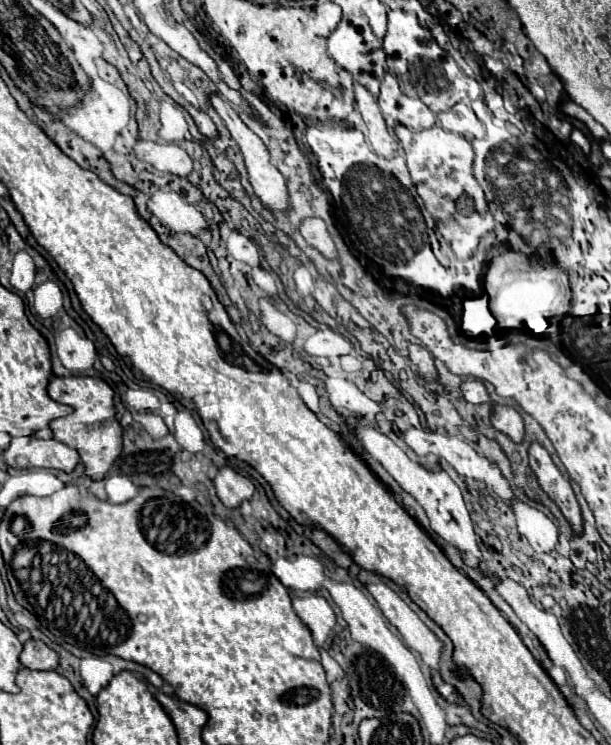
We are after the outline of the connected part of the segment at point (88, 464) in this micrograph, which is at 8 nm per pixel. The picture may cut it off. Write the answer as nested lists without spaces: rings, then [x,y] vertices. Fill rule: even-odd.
[[[53,376],[47,388],[49,396],[61,404],[73,406],[73,414],[53,420],[51,430],[53,438],[75,448],[85,462],[85,474],[91,480],[103,480],[117,460],[119,452],[123,450],[123,430],[121,424],[115,418],[115,406],[113,406],[113,390],[101,380],[101,378],[91,378],[91,376],[69,376],[69,378],[59,378]]]

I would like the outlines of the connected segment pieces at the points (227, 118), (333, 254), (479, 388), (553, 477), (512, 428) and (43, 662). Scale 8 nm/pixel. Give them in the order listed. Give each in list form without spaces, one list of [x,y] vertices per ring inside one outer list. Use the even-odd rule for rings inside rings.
[[[209,94],[209,100],[211,100],[211,106],[215,108],[215,112],[223,118],[223,122],[227,124],[233,140],[239,144],[243,156],[245,156],[245,164],[247,164],[247,172],[249,172],[249,180],[251,180],[251,186],[255,190],[255,194],[261,198],[261,202],[277,212],[277,210],[285,210],[287,208],[287,186],[285,186],[285,178],[279,174],[279,170],[269,162],[269,152],[265,148],[265,144],[261,142],[259,136],[255,136],[245,124],[243,120],[239,118],[239,114],[233,110],[231,102],[229,100],[223,100],[223,96],[219,94]]]
[[[307,218],[301,222],[301,236],[305,238],[305,242],[313,248],[317,248],[327,260],[337,260],[339,254],[337,254],[337,248],[335,248],[335,242],[331,240],[329,232],[327,232],[327,226],[321,218]]]
[[[469,380],[469,382],[463,382],[461,384],[461,394],[467,402],[471,404],[481,404],[481,402],[489,402],[489,396],[487,396],[487,390],[483,386],[481,380]]]
[[[535,440],[529,446],[529,464],[531,464],[531,470],[535,472],[541,488],[561,508],[565,518],[571,522],[573,530],[581,532],[583,530],[581,510],[579,510],[579,504],[577,504],[575,494],[571,490],[571,484],[565,482],[565,478],[561,476],[561,472],[553,464],[549,452]]]
[[[495,404],[491,408],[491,424],[497,430],[505,432],[513,442],[521,442],[523,440],[523,434],[525,434],[523,420],[521,420],[521,416],[519,416],[519,412],[515,408]]]
[[[41,640],[25,642],[19,660],[29,670],[59,670],[59,654]]]

